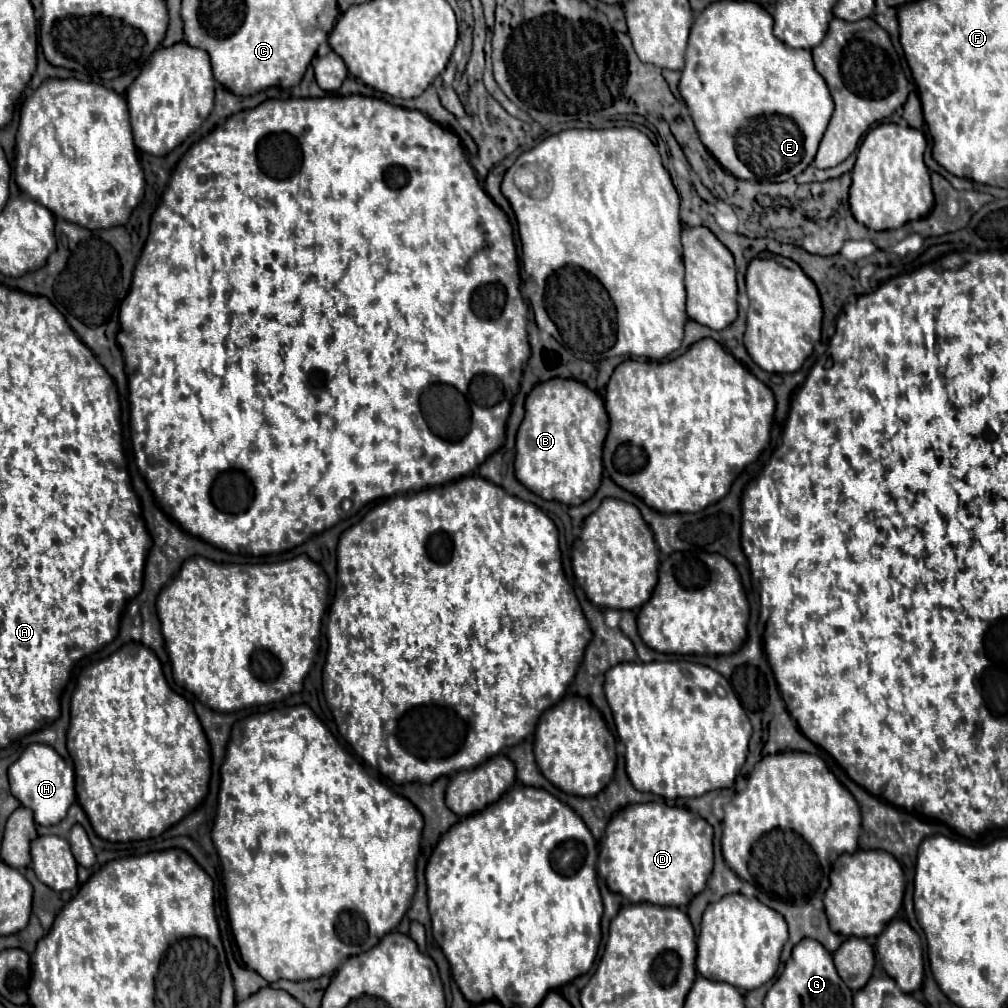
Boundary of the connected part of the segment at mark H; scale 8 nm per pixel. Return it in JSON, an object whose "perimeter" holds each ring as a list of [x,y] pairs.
{"perimeter":[[[31,744],[25,748],[21,758],[9,768],[9,784],[11,794],[35,814],[35,822],[41,826],[59,824],[69,806],[75,802],[75,772],[73,765],[63,760],[51,746],[47,744]]]}

